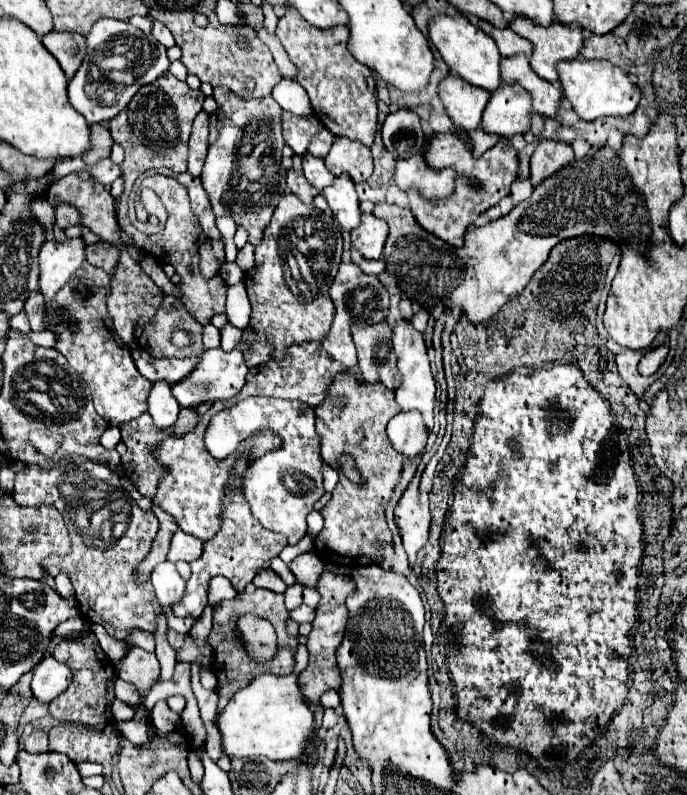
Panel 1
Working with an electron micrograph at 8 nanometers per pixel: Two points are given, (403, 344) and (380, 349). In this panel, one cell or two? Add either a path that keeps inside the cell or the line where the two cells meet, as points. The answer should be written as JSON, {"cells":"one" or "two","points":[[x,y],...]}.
{"cells":"two","points":[[393,328],[391,344],[393,344],[395,354],[399,357],[398,369],[399,372],[402,374],[401,385],[395,390]]}

